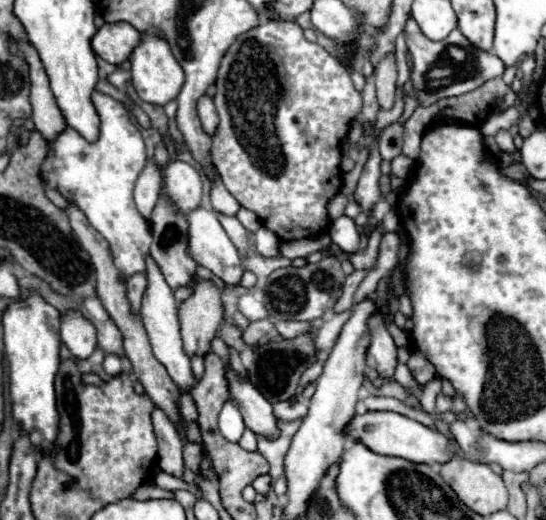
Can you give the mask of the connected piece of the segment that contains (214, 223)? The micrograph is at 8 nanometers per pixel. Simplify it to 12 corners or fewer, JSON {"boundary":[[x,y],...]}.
{"boundary":[[213,210],[189,216],[189,254],[225,284],[243,266]]}

